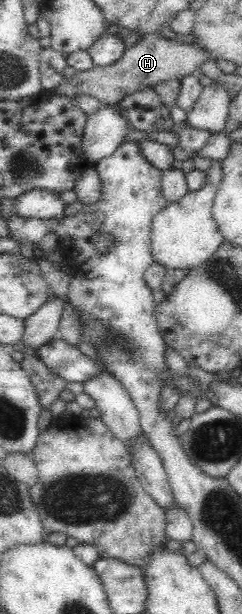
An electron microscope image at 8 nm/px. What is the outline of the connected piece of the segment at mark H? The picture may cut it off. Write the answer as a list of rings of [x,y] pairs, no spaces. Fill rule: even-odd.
[[[144,35],[132,48],[124,51],[122,58],[116,64],[79,72],[73,80],[65,79],[53,92],[70,98],[75,98],[77,94],[89,94],[97,98],[102,105],[115,105],[125,100],[126,96],[132,96],[138,91],[151,91],[157,84],[197,75],[201,66],[215,61],[216,58],[201,46],[179,44],[165,40],[161,35]]]

